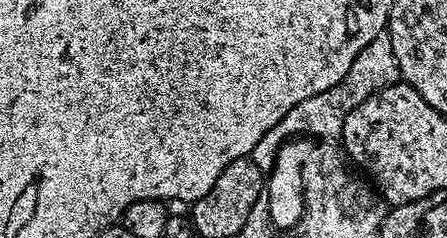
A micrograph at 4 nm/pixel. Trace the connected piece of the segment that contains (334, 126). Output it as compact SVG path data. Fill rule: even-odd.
M388 33L374 36L362 52L350 64L350 72L334 84L334 88L326 88L326 92L318 92L318 96L306 96L302 104L294 104L294 108L284 111L281 118L276 119L273 126L269 126L265 134L261 134L260 139L252 143L250 157L258 168L265 172L271 171L276 164L276 155L284 143L289 140L299 139L301 136L311 136L316 140L336 140L343 135L346 116L366 100L366 96L374 96L382 88L392 86L395 82L401 81L398 60L394 56L394 44L390 44Z

